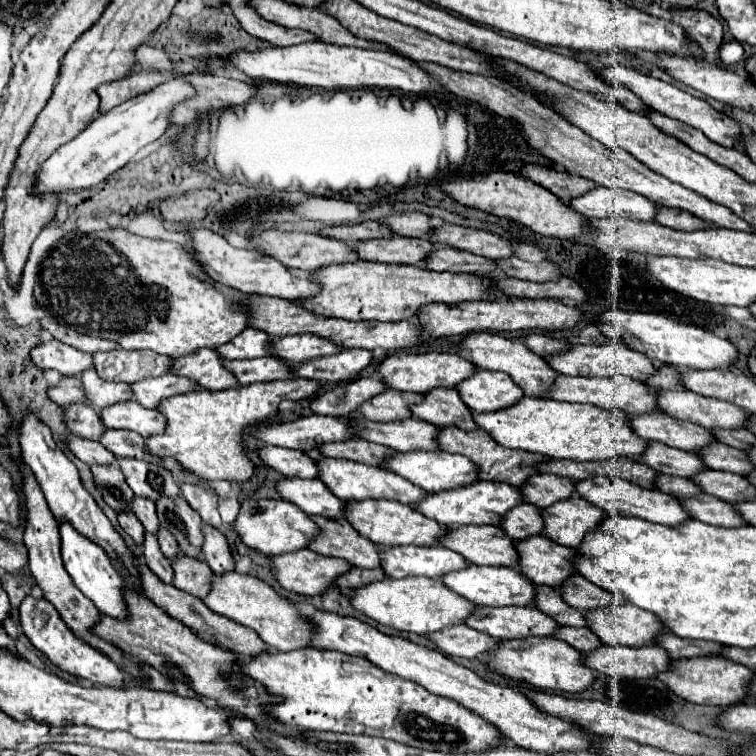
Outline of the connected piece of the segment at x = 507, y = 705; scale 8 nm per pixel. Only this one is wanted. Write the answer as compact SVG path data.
M317 611L309 619L317 627L315 641L311 641L311 647L335 649L335 651L349 653L349 655L361 655L361 657L369 659L373 665L385 669L387 673L395 673L401 679L419 683L421 687L425 687L427 691L435 693L435 695L453 699L459 705L463 705L465 709L469 709L475 715L479 715L481 719L485 719L489 725L493 725L505 737L507 743L515 743L519 747L525 747L531 751L541 751L541 753L595 751L595 747L591 745L591 741L587 739L587 735L581 729L577 729L557 717L541 713L539 709L535 709L529 703L529 699L521 691L515 691L505 685L489 683L483 677L479 677L477 673L473 673L471 669L453 663L449 657L441 655L435 649L415 645L415 643L401 639L401 637L383 635L381 631L377 631L375 627L371 627L359 619L341 617L341 615L329 613L329 611Z

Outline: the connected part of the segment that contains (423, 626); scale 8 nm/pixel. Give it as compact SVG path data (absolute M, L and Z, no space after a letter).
M387 577L383 581L369 583L367 587L355 589L351 605L381 625L399 631L411 631L417 635L429 635L445 627L465 623L465 619L479 607L473 601L467 601L459 593L451 591L441 579L429 579L429 577L407 577L407 579Z

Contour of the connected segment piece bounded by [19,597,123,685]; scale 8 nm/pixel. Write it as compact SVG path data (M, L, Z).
M25 597L21 607L19 607L19 619L21 619L21 627L23 633L29 637L29 641L47 655L47 659L57 665L59 669L73 673L77 677L89 679L93 681L93 685L123 685L123 671L109 661L109 657L103 651L97 651L95 647L91 647L87 641L79 639L61 619L61 615L57 613L57 609L45 601L45 599L33 599L33 597Z

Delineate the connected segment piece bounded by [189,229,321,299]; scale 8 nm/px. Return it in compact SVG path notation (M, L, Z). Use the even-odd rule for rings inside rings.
M197 229L191 231L189 237L193 239L191 249L195 251L195 257L203 263L205 273L213 277L213 281L229 285L233 289L239 289L243 293L255 293L255 295L267 295L267 297L281 297L281 299L309 299L315 297L321 291L321 285L311 279L307 273L297 273L293 269L287 269L279 261L275 261L269 255L263 255L259 251L249 249L237 249L227 243L221 235L209 231L209 229Z

